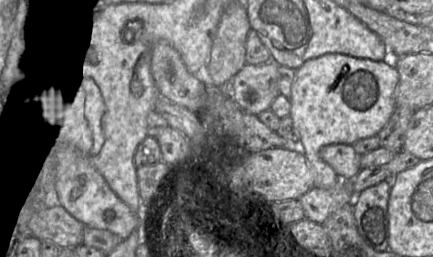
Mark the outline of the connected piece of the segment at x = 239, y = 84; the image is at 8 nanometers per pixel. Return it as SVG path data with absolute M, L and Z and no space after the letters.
M274 60L259 64L245 64L230 81L230 97L244 111L257 115L270 108L280 94L278 66Z

